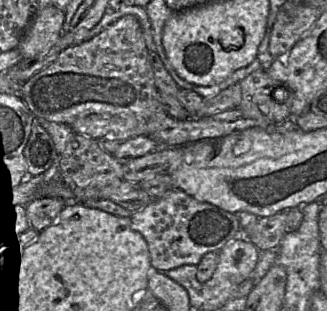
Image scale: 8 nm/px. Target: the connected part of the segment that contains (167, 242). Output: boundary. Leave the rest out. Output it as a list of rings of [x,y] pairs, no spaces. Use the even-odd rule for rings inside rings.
[[[173,188],[130,216],[131,227],[146,240],[151,266],[165,272],[182,265],[198,265],[208,252],[219,252],[229,241],[242,235],[237,215],[215,205],[199,202]]]

